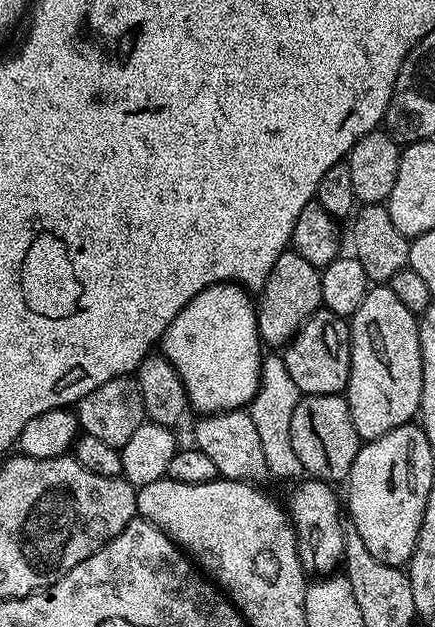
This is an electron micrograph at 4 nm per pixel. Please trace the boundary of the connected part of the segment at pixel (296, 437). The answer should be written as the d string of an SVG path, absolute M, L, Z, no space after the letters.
M306 394L290 416L290 444L302 460L304 474L329 484L343 483L358 456L362 440L354 428L347 397L338 394L314 396Z

